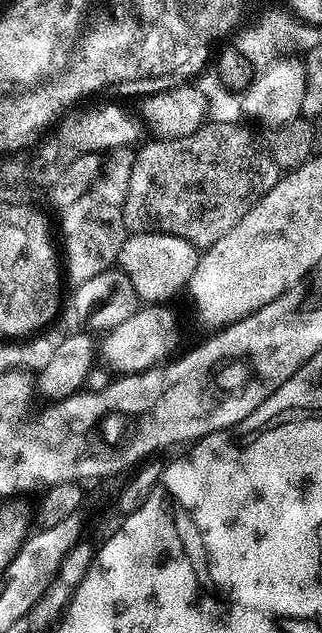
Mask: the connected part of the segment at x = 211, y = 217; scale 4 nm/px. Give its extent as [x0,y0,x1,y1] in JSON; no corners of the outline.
[125,122,279,252]

